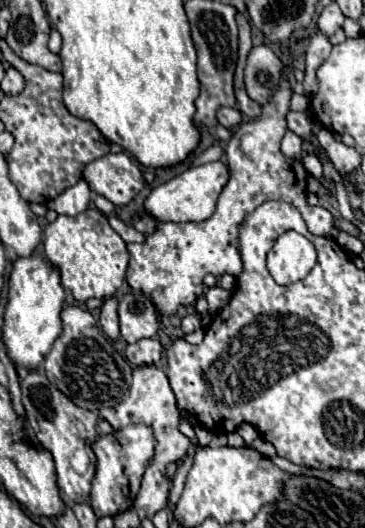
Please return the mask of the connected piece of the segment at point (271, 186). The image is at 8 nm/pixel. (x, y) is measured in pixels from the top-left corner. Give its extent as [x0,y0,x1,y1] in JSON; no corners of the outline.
[128,68,338,314]

